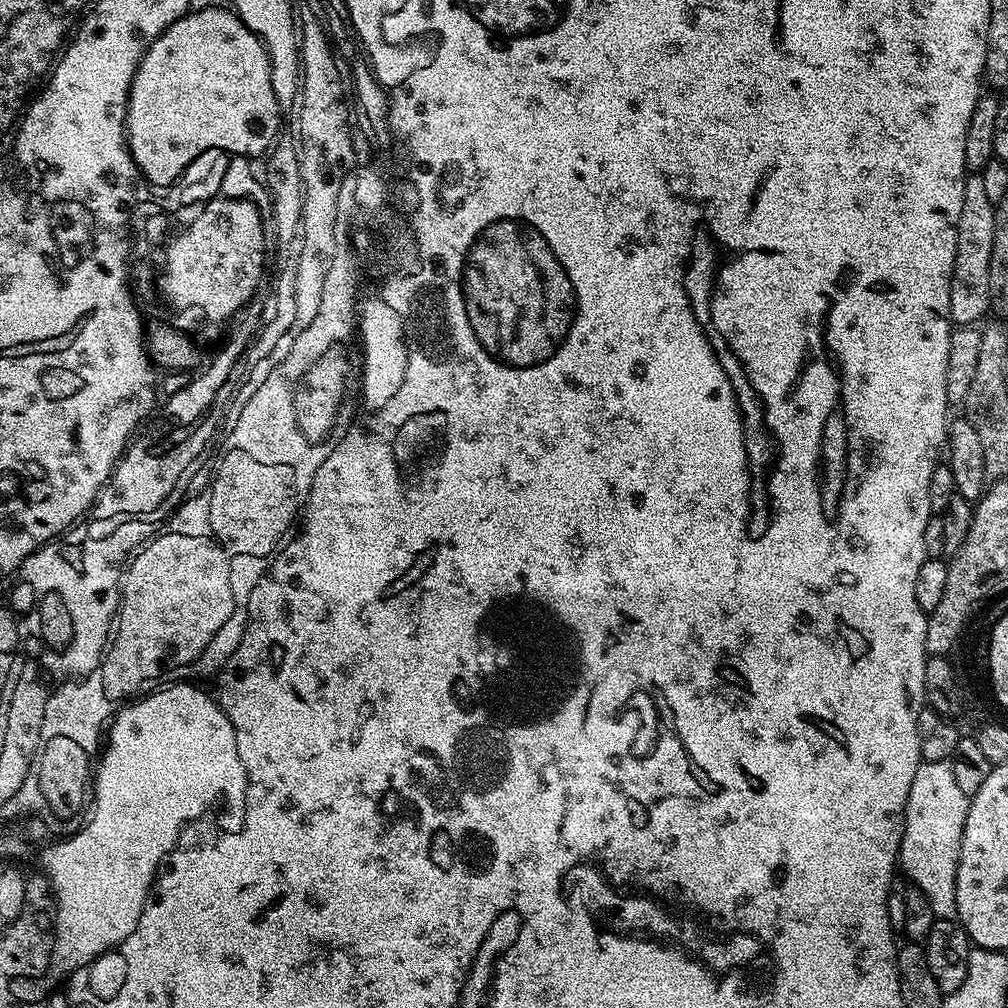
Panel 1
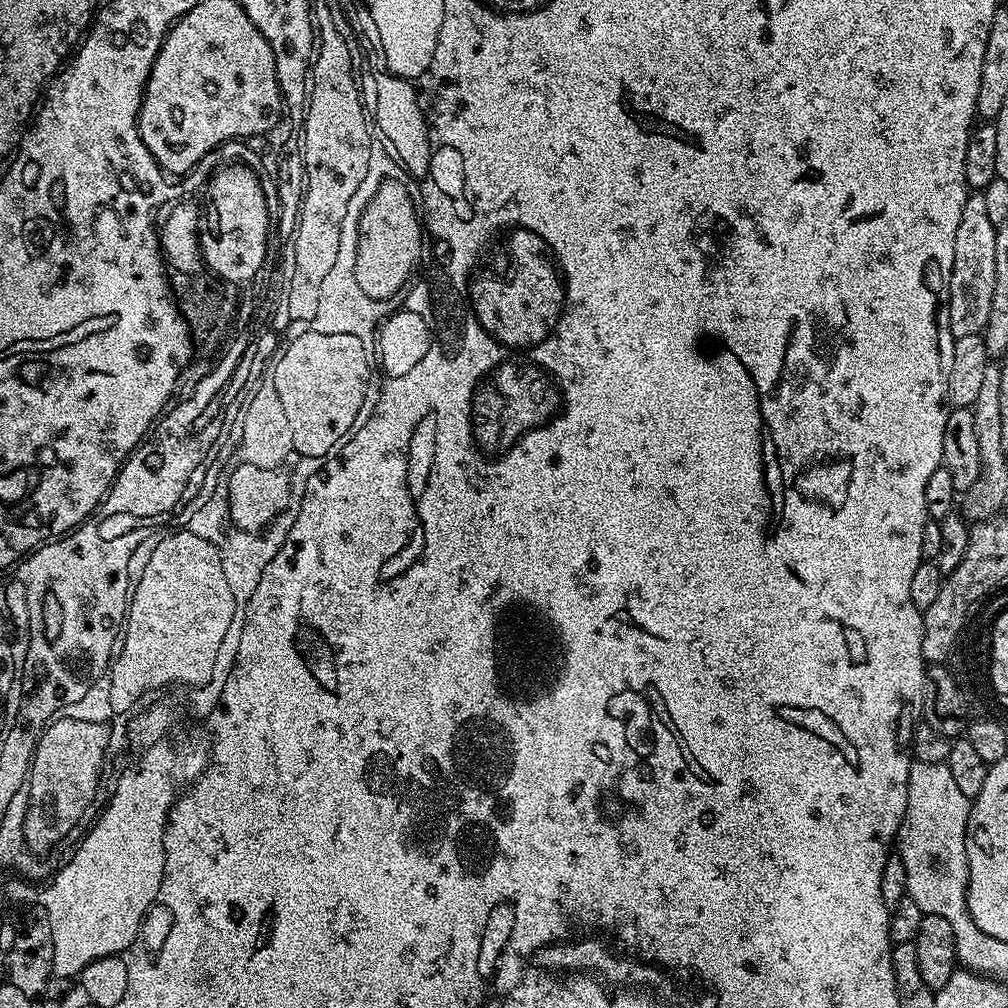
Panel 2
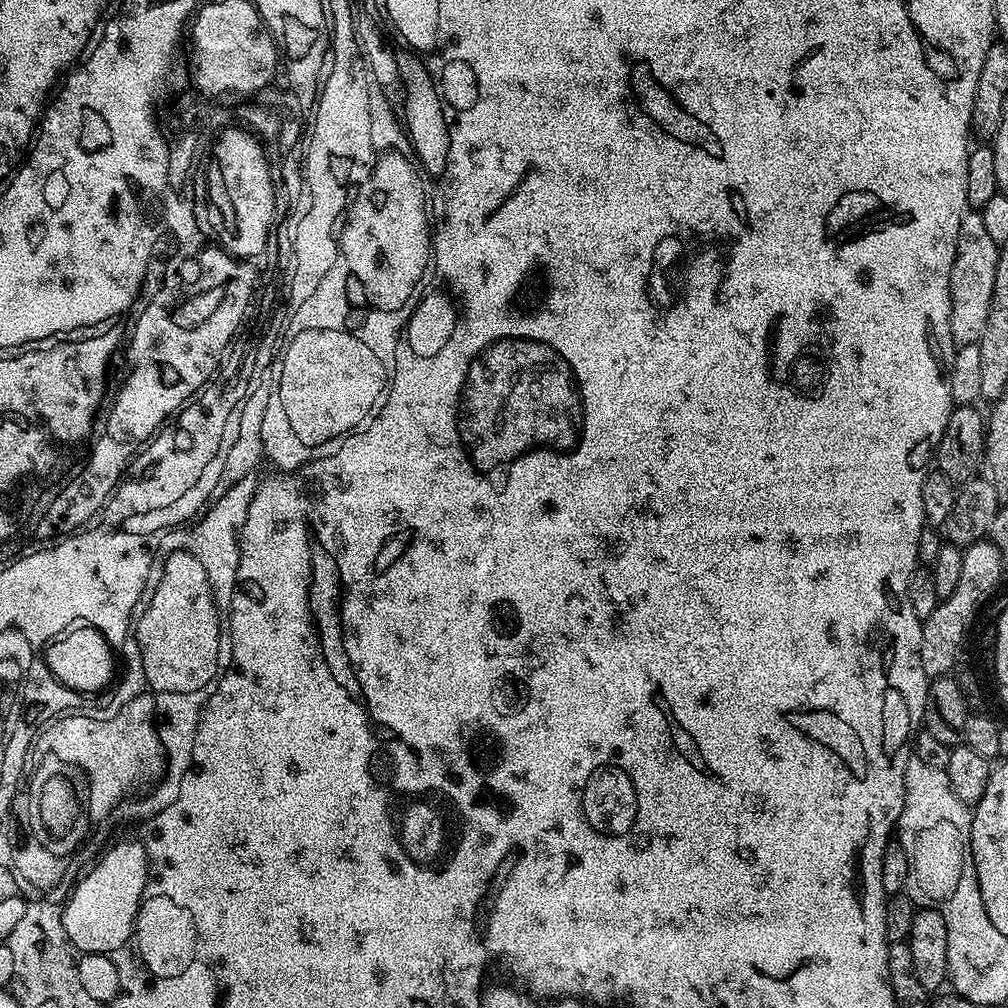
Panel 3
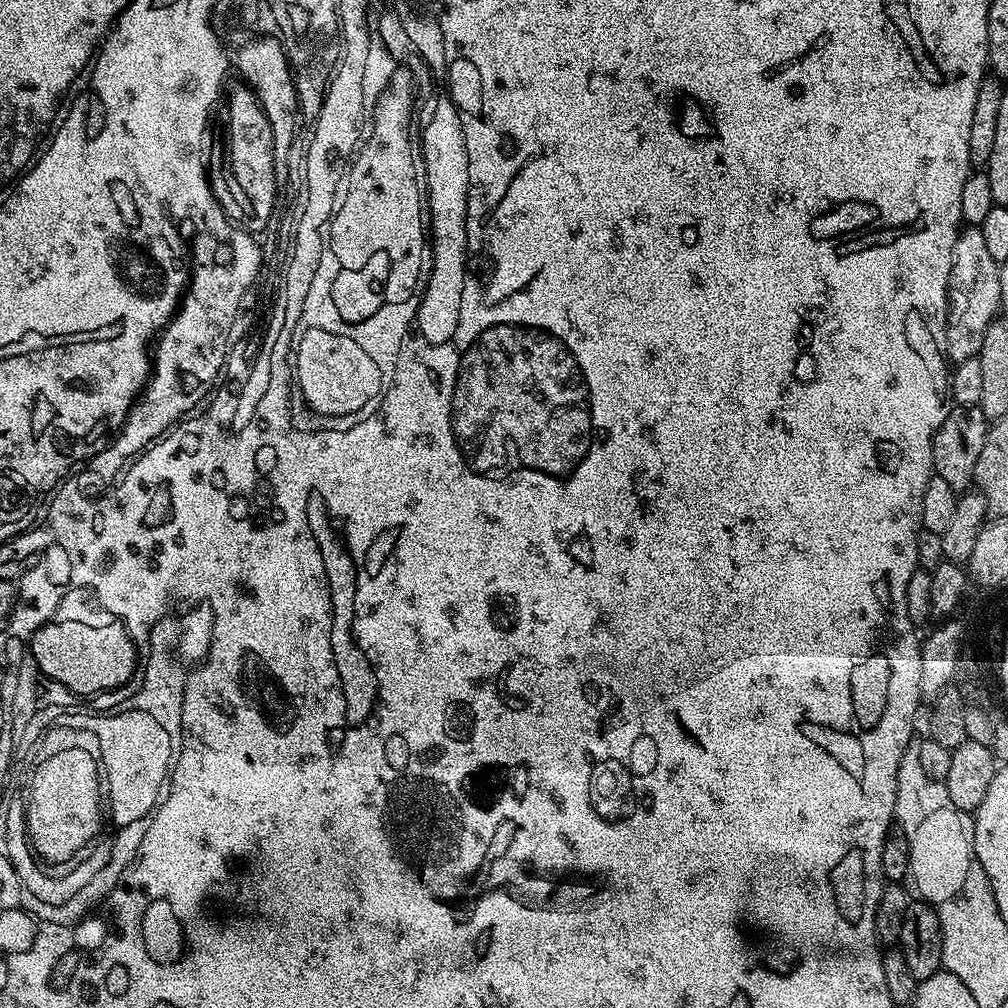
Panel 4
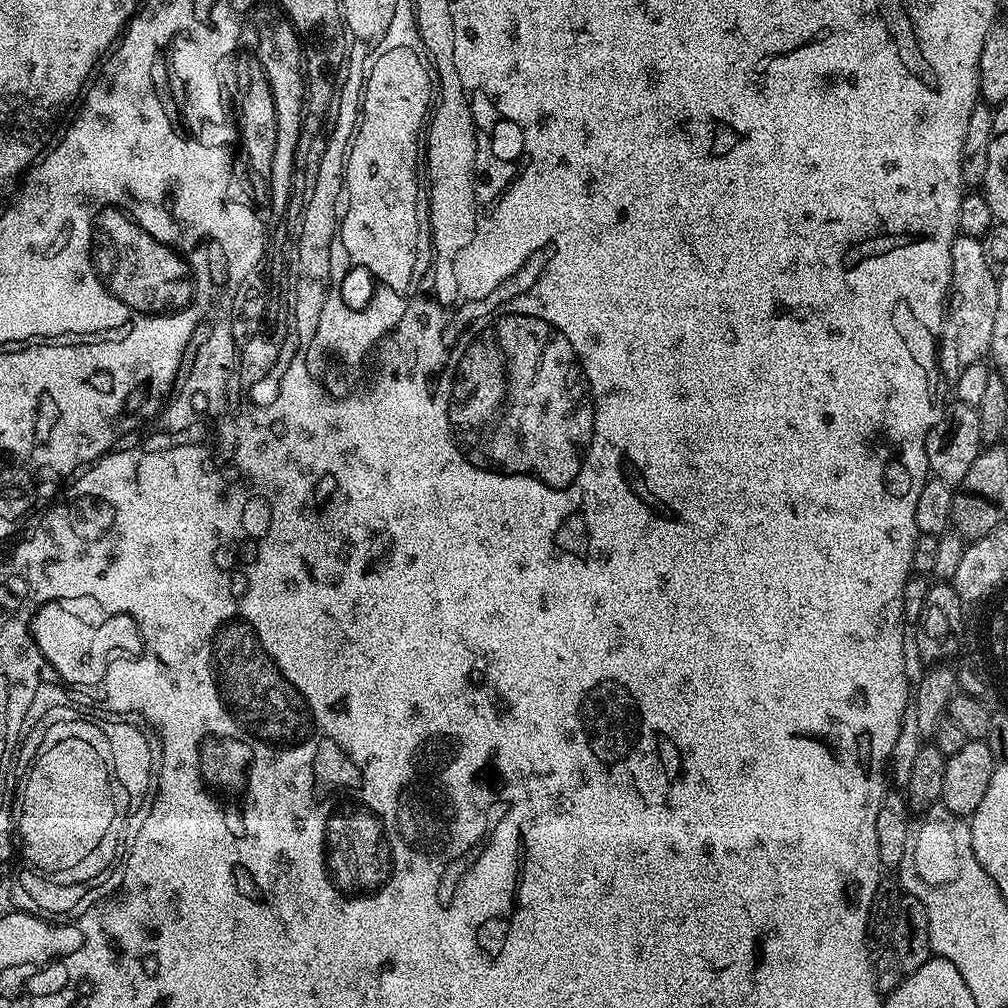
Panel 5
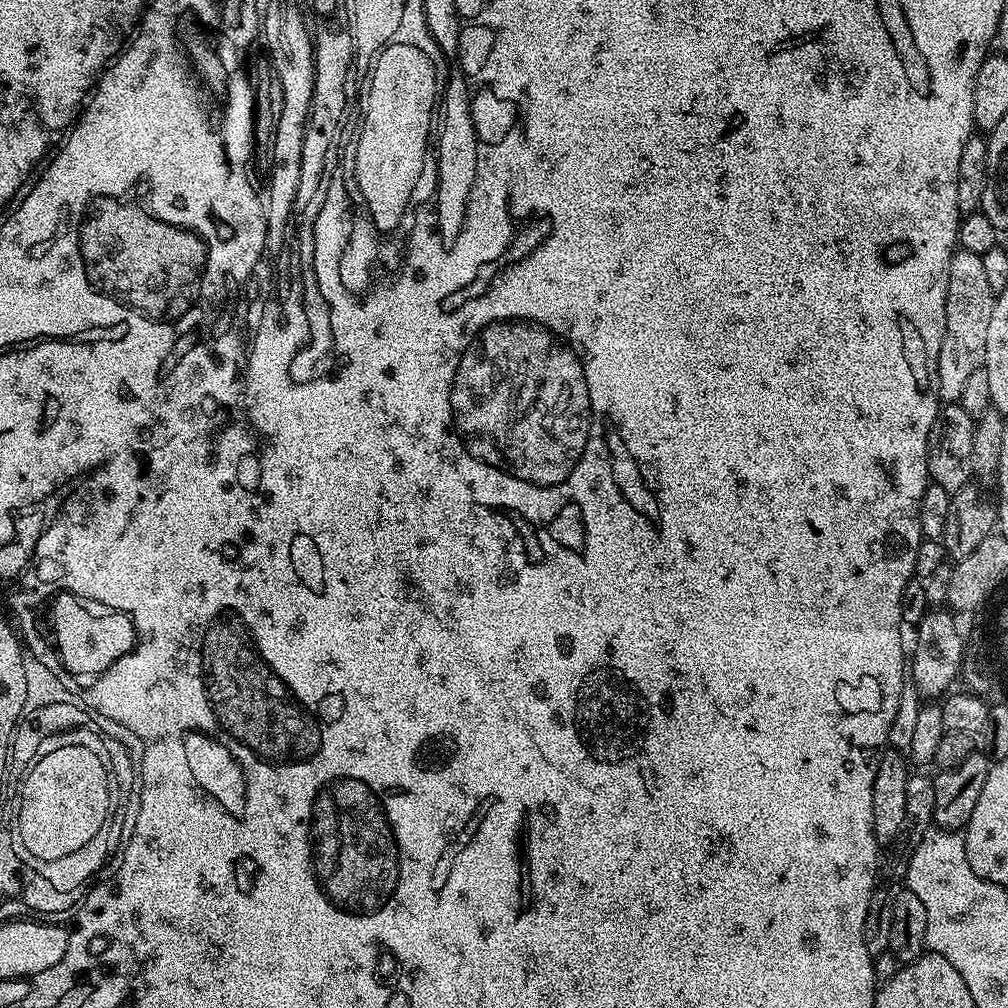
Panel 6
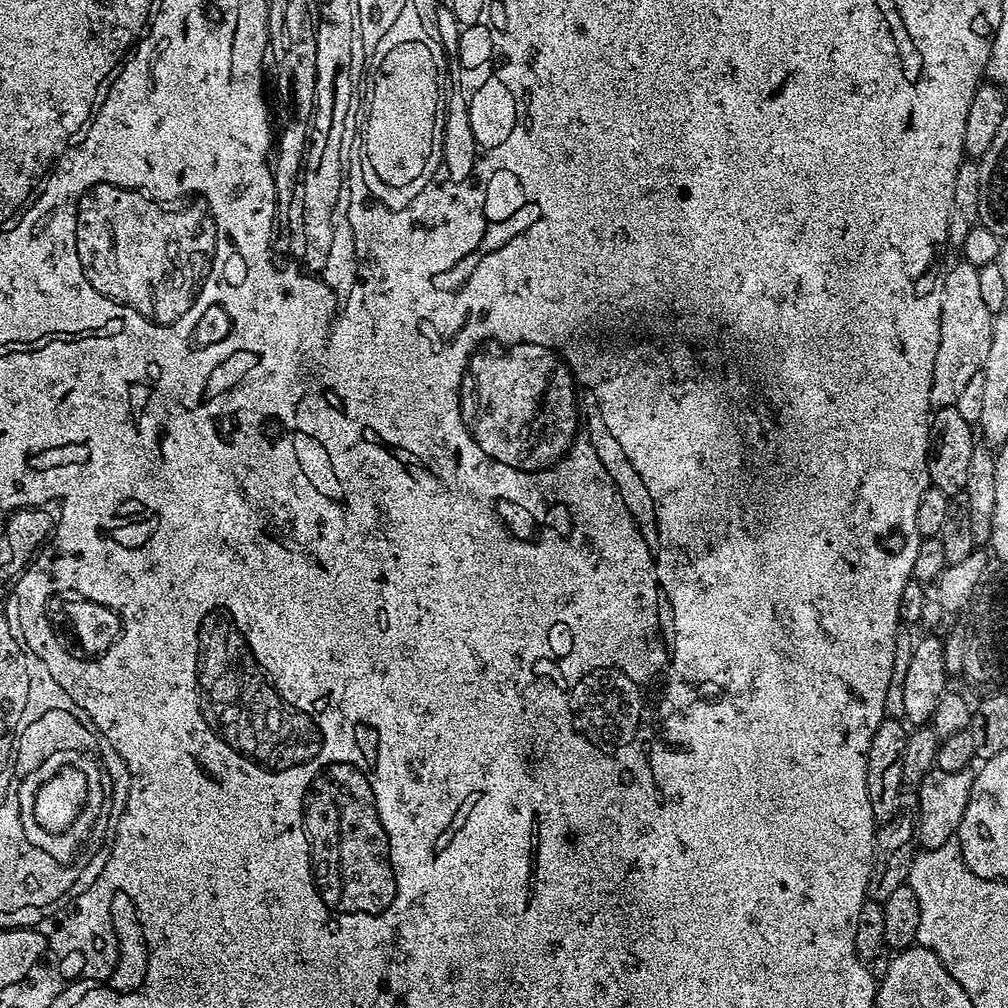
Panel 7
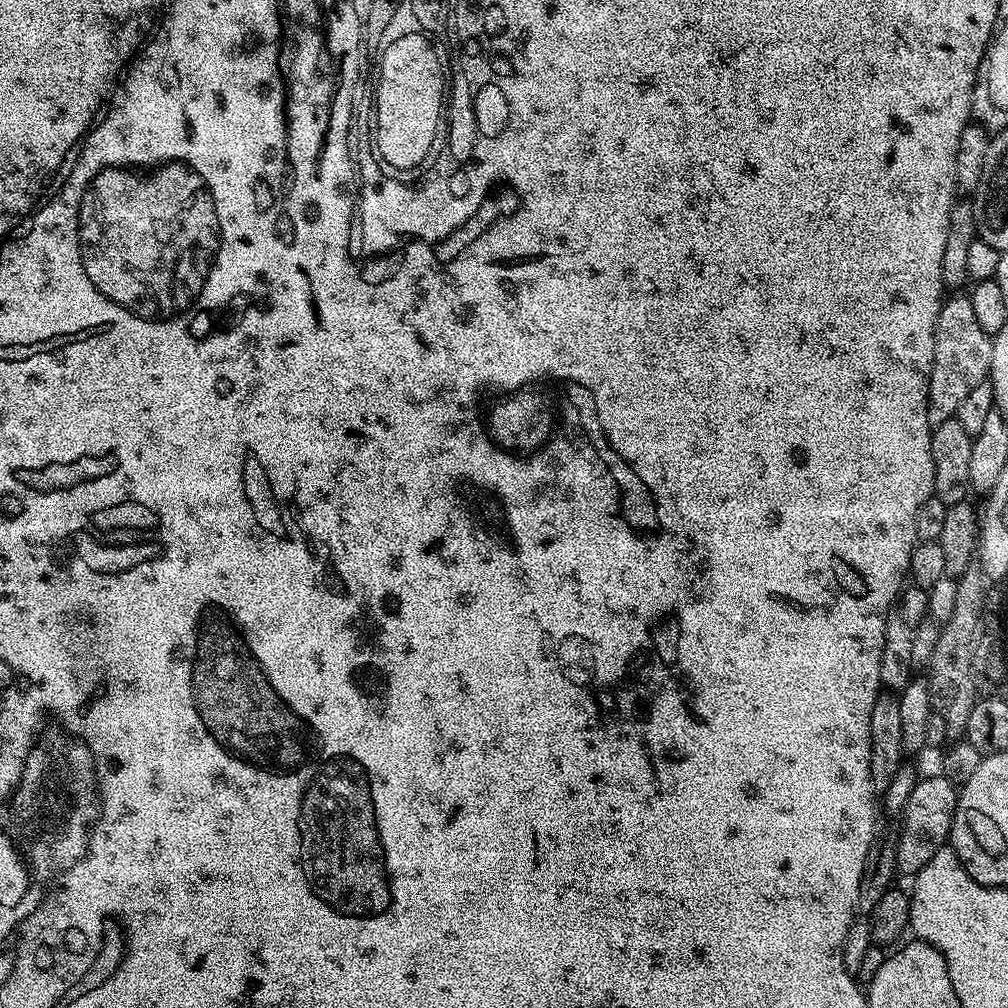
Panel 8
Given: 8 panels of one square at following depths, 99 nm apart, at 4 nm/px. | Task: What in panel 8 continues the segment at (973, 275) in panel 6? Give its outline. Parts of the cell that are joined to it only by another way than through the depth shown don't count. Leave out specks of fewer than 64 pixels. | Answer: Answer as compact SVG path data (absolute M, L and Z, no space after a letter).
M960 294L949 295L941 304L934 330L934 362L928 375L928 422L933 426L953 419L966 394L989 379L992 336L978 326L968 295L956 295Z

